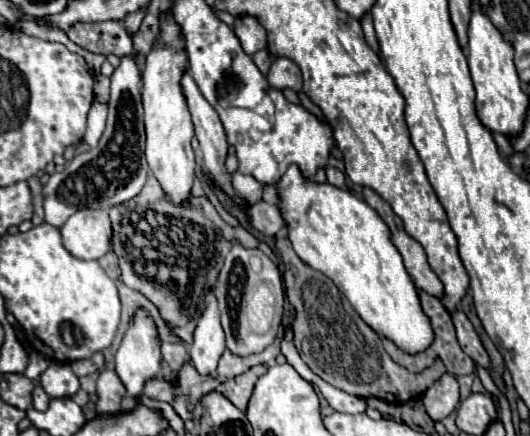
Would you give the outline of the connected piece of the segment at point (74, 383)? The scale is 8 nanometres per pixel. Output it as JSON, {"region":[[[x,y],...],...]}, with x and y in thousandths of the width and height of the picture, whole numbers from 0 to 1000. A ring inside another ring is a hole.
{"region":[[[94,833],[94,842],[75,860],[75,883],[98,915],[136,911],[151,892],[151,874],[128,833]]]}

